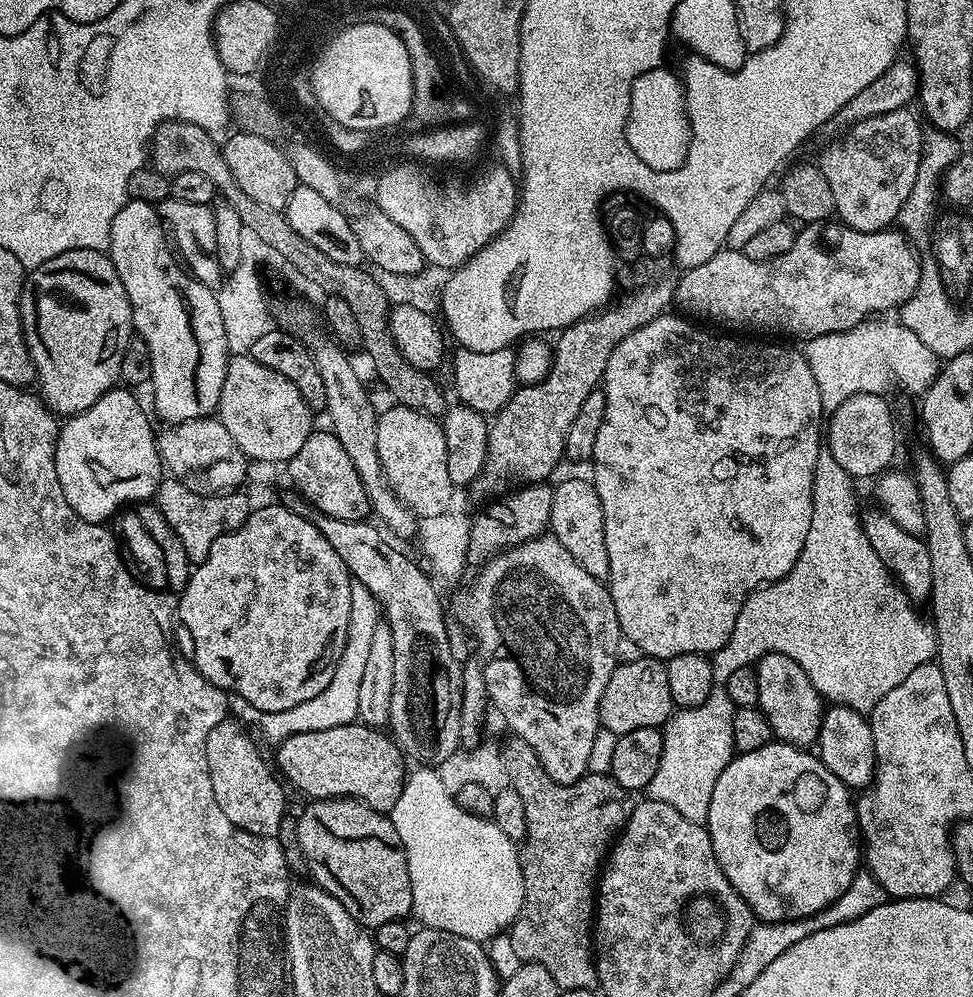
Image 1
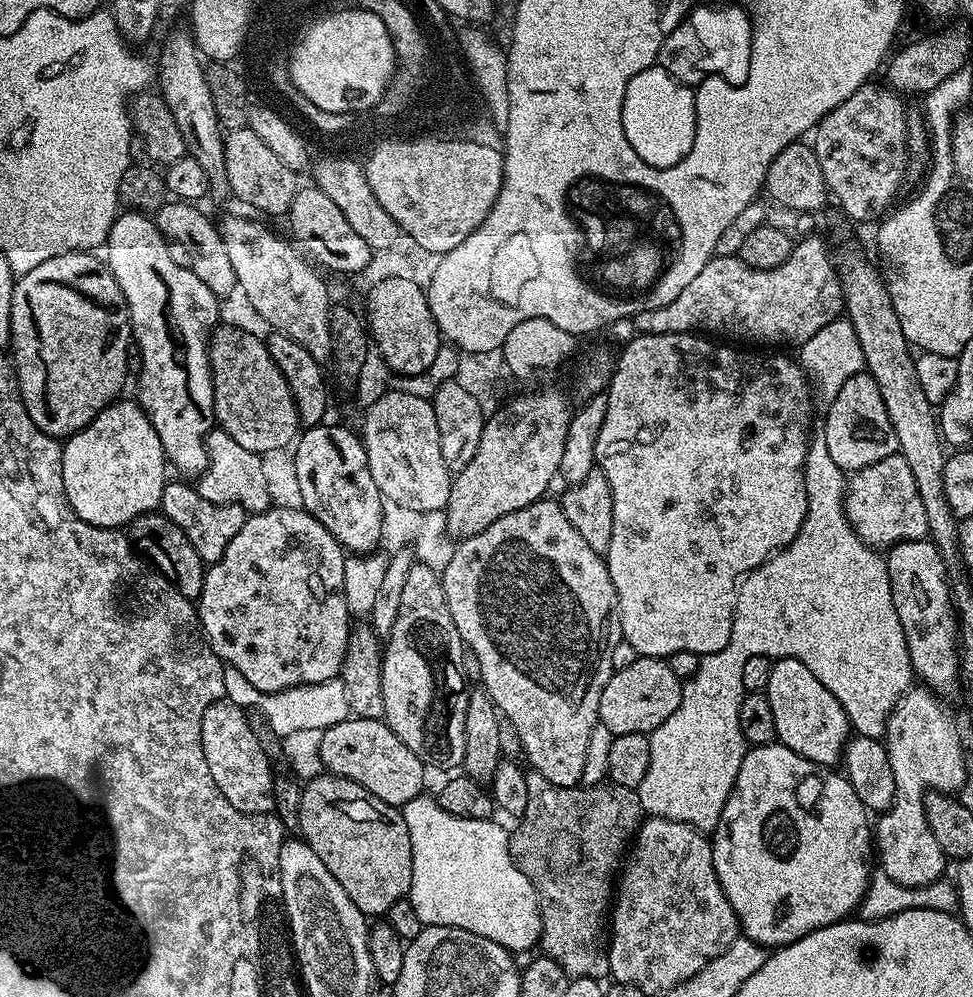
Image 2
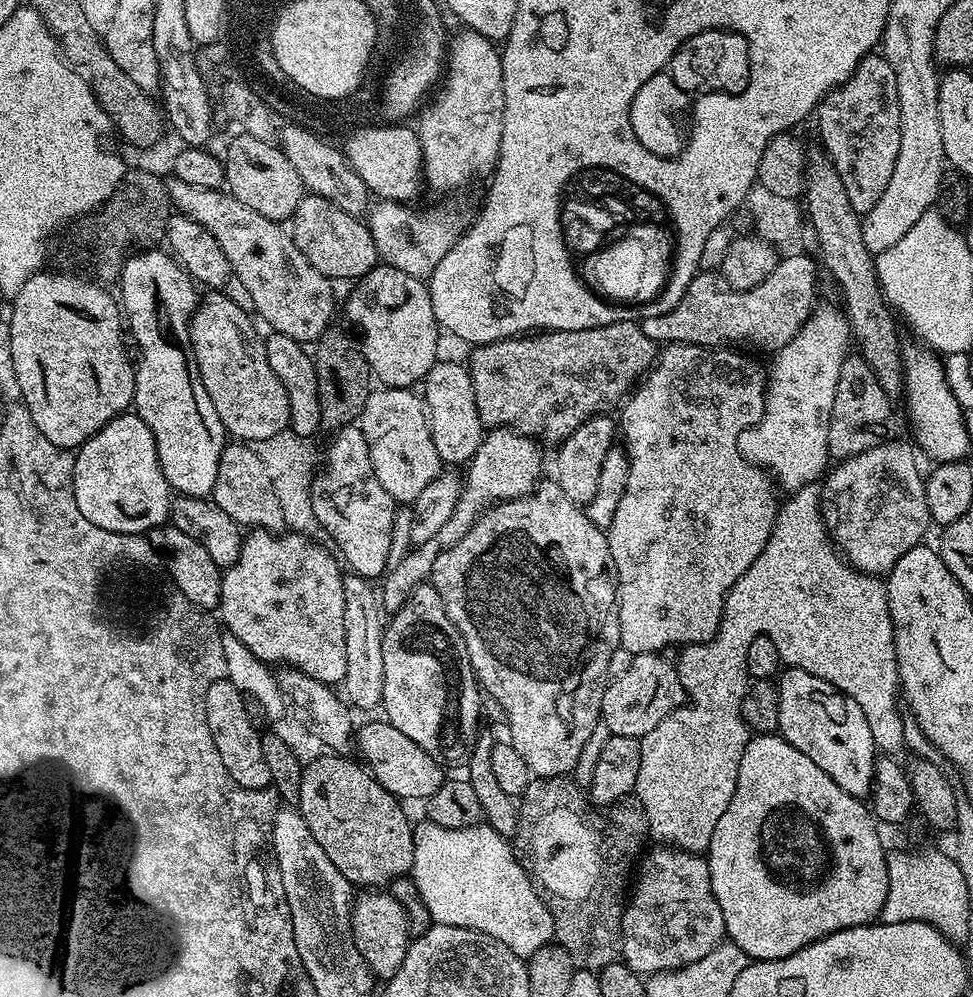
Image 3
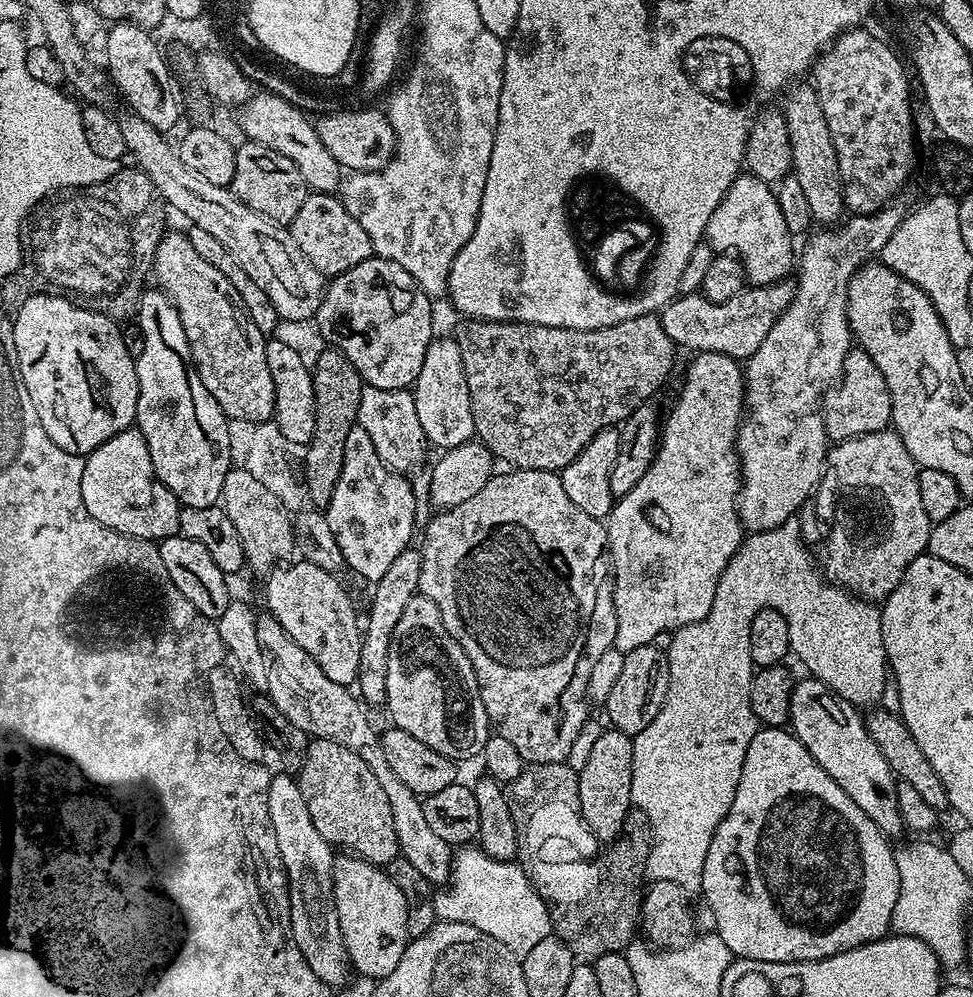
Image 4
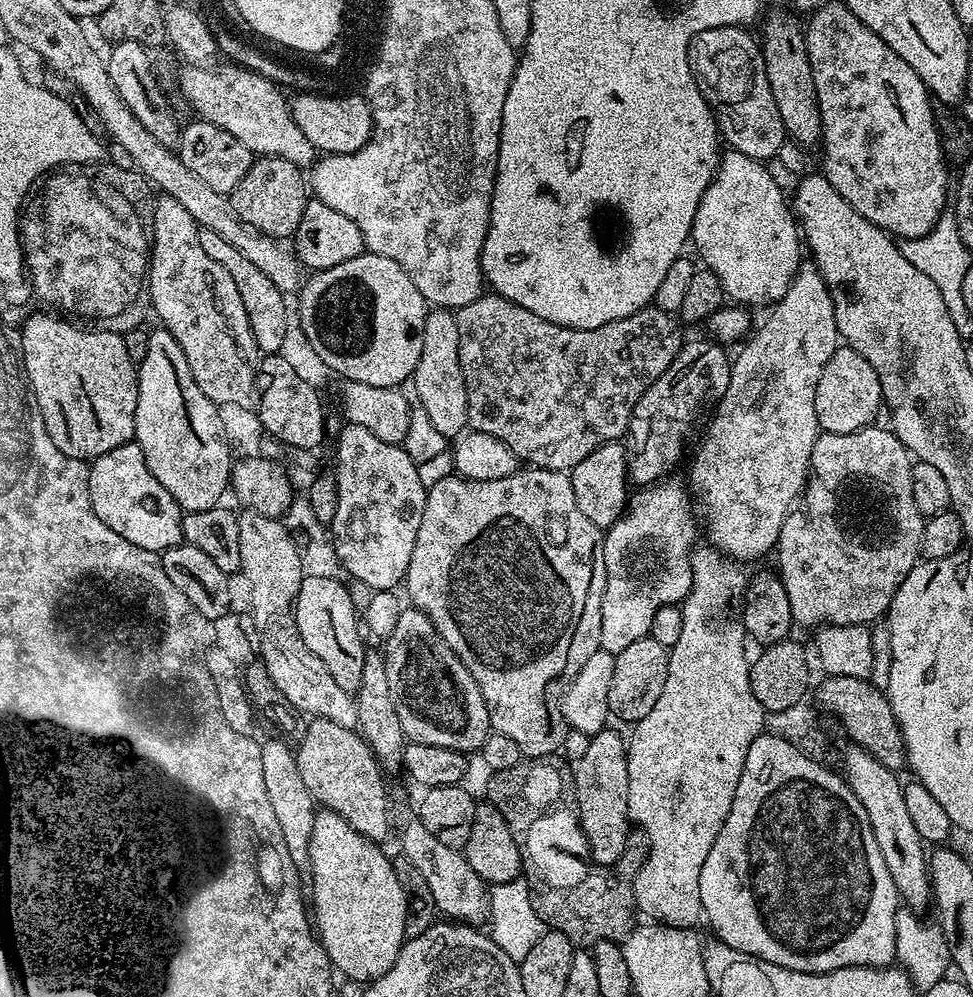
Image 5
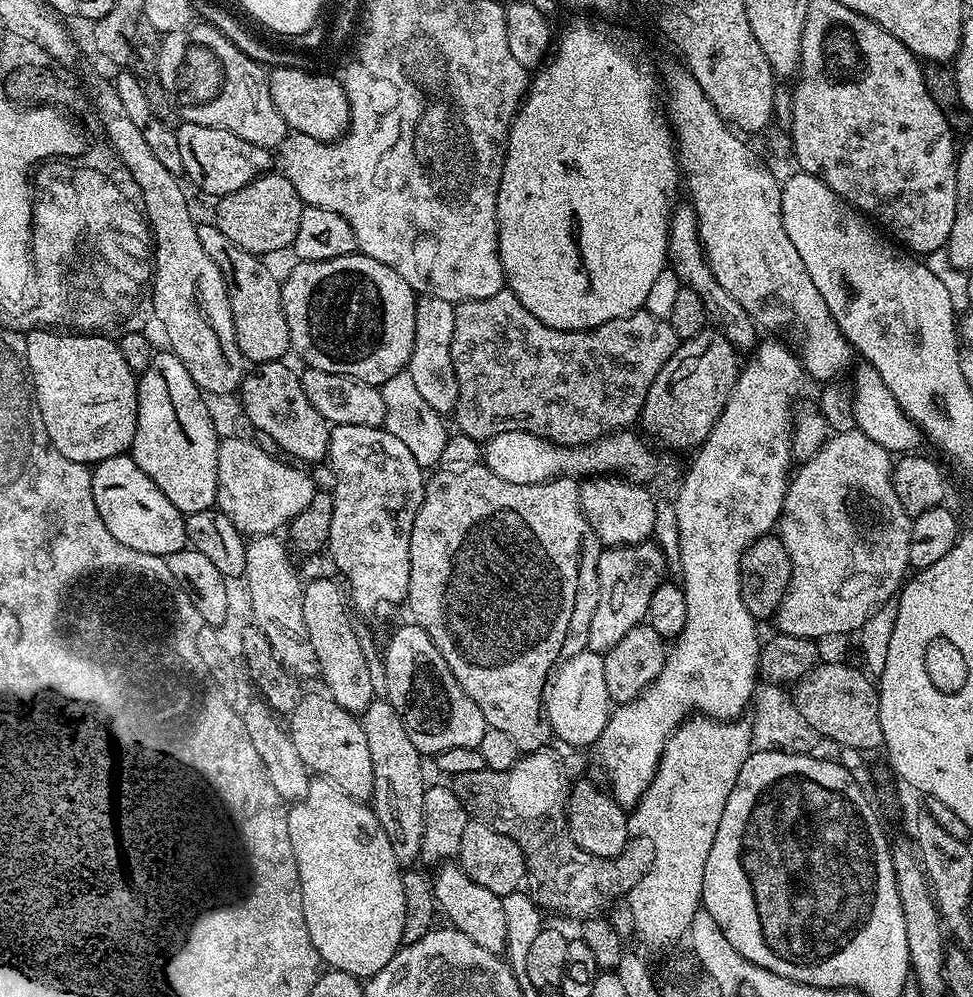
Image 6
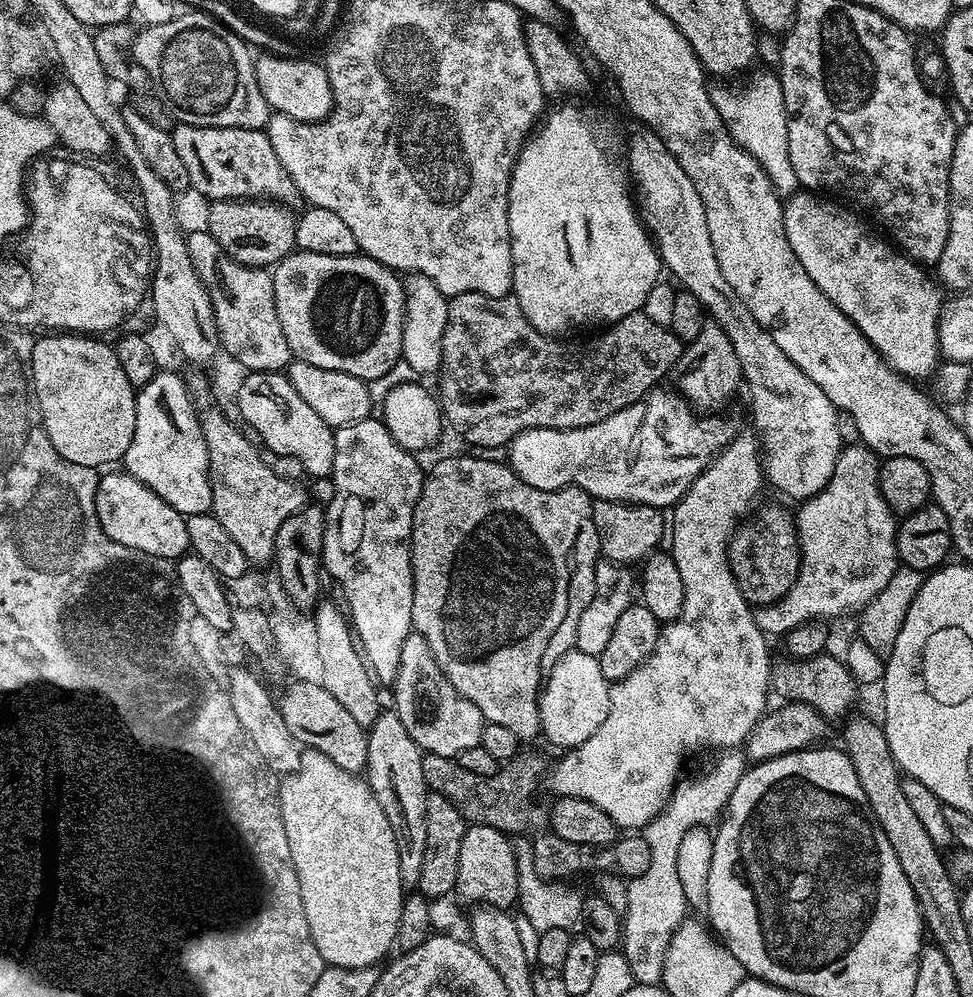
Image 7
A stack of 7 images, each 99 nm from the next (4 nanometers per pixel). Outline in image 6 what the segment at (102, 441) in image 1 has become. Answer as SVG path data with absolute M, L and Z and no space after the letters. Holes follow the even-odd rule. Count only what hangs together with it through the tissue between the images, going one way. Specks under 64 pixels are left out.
M131 455L106 458L92 468L92 497L106 530L130 550L142 550L148 558L167 558L181 552L188 544L185 513L178 511L166 494L154 486L152 479L137 467Z

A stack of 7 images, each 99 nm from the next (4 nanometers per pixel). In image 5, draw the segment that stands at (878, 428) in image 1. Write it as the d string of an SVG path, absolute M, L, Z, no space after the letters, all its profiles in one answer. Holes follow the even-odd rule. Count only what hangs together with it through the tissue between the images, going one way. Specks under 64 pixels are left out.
M847 346L837 347L834 354L830 354L830 362L822 366L822 375L818 377L818 387L814 390L814 414L820 432L830 434L854 434L858 430L867 428L877 423L876 415L882 412L884 395L882 394L882 382L878 382L878 374L858 350Z

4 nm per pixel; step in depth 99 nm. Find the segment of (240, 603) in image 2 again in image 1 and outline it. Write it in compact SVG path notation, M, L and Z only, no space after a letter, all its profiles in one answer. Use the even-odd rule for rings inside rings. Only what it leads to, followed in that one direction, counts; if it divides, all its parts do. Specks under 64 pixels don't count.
M283 503L268 504L265 508L257 507L246 518L246 522L238 530L222 534L214 546L210 546L210 554L206 554L204 561L195 565L188 585L182 589L178 596L178 620L184 623L188 636L192 639L191 659L203 676L216 687L235 694L239 699L258 706L263 712L281 712L290 710L290 706L298 706L314 698L314 694L322 694L326 686L330 686L330 678L334 678L334 670L338 670L341 660L346 656L346 630L350 626L350 590L354 583L348 567L338 558L338 550L322 538L322 534L306 518L298 518Z

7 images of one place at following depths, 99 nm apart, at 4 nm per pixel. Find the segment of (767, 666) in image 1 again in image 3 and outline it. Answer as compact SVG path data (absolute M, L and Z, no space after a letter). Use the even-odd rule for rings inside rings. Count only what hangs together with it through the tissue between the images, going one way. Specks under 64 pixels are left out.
M791 666L779 673L778 687L779 735L794 750L802 750L810 762L822 766L846 794L867 797L872 791L878 749L858 702L830 686L830 682L822 682L822 678L814 678L814 674Z

